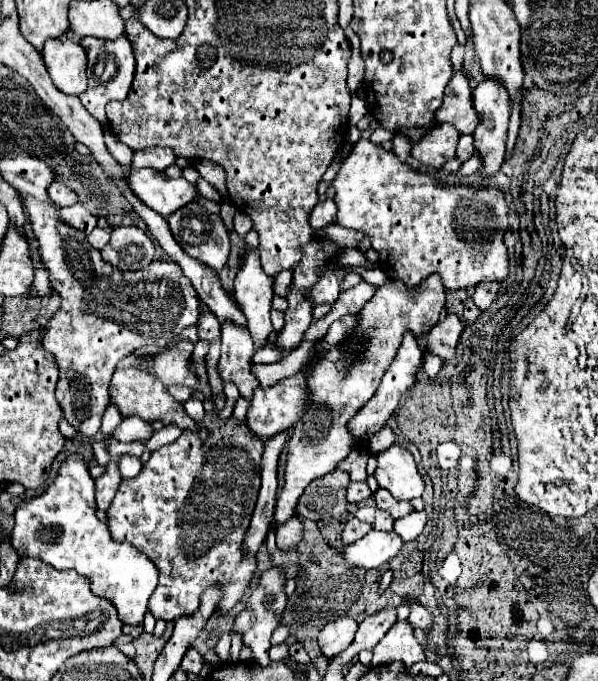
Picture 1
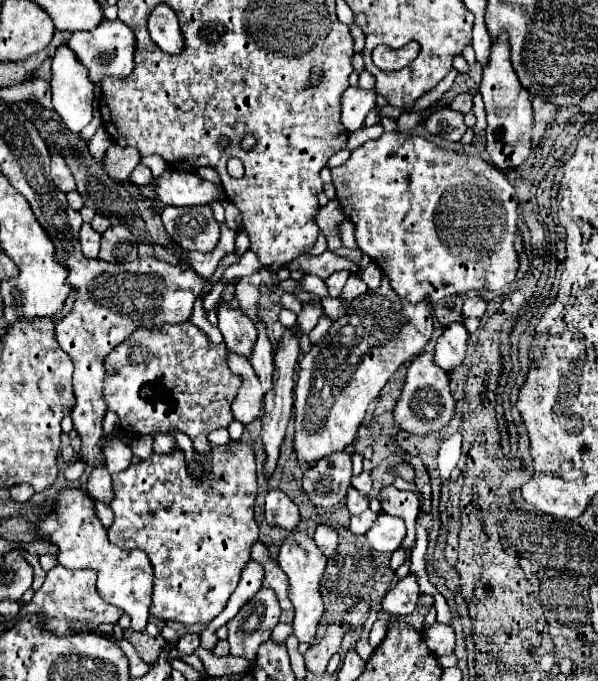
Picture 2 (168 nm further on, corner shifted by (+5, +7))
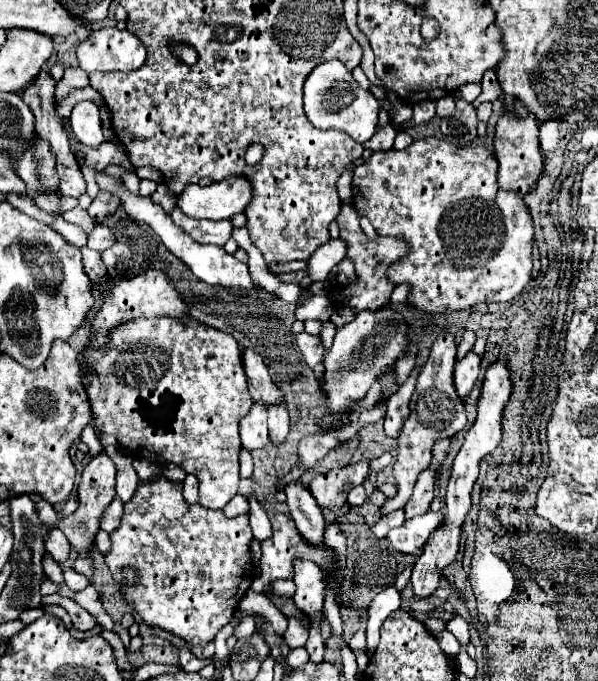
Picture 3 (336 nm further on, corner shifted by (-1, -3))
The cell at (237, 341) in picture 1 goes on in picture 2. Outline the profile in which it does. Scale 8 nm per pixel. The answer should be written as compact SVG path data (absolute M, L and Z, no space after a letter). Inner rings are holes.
M227 350L227 364L229 364L229 370L235 372L237 376L241 376L241 380L243 380L243 384L231 404L233 416L235 416L235 420L249 424L261 412L261 404L263 404L261 384L257 380L257 374L253 372L249 360L245 360L245 356L233 356L233 352Z

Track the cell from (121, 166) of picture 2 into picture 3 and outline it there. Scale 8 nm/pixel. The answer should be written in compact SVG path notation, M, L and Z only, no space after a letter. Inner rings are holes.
M99 192L97 198L91 202L91 206L87 208L87 214L95 220L95 222L103 222L107 216L111 216L119 206L119 200L115 196L103 194Z

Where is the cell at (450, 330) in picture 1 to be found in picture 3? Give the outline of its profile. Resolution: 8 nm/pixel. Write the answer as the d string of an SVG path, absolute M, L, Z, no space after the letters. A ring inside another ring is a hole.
M469 352L463 360L455 364L455 388L461 400L467 400L471 388L475 386L479 376L479 364L481 364L481 358L475 352Z

